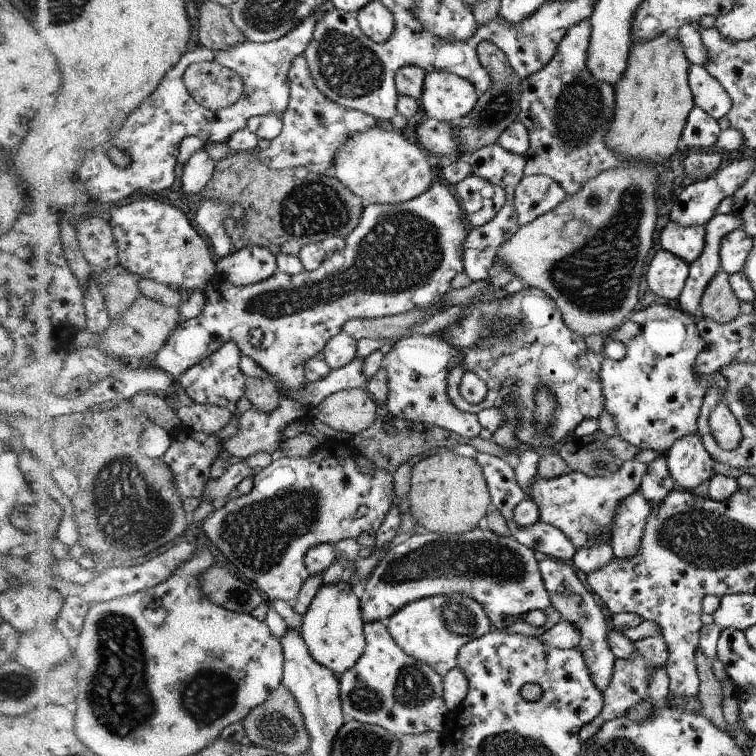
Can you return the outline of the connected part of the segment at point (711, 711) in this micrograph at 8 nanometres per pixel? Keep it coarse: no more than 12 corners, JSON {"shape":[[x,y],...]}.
{"shape":[[696,650],[700,711],[716,728],[734,735],[722,714],[724,695],[712,661]]}

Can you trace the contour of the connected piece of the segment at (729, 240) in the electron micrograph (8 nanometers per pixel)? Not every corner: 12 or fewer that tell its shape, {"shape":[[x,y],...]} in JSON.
{"shape":[[740,227],[720,245],[721,270],[743,272],[753,238]]}

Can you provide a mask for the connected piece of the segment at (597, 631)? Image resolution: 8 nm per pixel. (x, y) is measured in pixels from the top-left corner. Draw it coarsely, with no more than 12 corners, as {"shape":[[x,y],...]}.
{"shape":[[539,556],[561,620],[580,630],[590,678],[609,688],[617,655],[605,607],[572,566]]}

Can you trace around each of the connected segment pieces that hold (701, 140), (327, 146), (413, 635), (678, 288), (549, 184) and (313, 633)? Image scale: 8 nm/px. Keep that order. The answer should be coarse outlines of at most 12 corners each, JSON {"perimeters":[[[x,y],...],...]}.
{"perimeters":[[[695,106],[680,145],[710,148],[720,133],[718,121]],[[304,56],[289,70],[284,130],[268,166],[322,174],[376,120],[326,98]],[[464,594],[403,606],[387,619],[407,655],[443,678],[490,632]],[[658,250],[646,270],[645,288],[675,303],[689,265]],[[525,175],[516,188],[520,226],[568,195],[548,175]],[[320,586],[303,614],[310,654],[341,678],[364,652],[361,600]]]}

